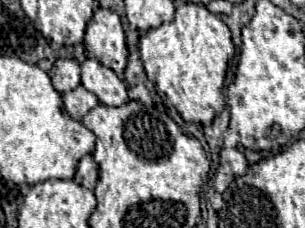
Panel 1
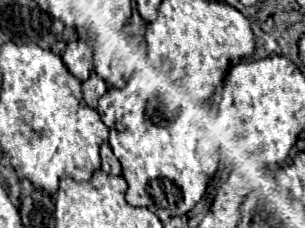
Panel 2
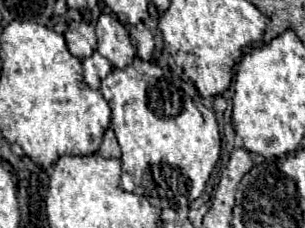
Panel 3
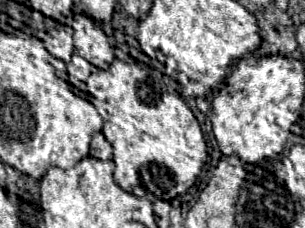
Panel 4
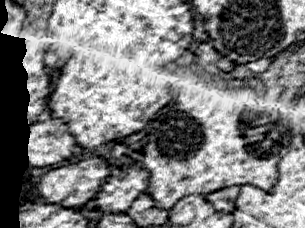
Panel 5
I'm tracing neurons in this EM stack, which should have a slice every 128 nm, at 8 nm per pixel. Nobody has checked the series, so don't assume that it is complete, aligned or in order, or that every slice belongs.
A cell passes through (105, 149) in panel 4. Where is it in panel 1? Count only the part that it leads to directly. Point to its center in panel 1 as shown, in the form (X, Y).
(87, 174)

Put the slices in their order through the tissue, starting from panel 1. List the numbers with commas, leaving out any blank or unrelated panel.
1, 5, 3, 2, 4

